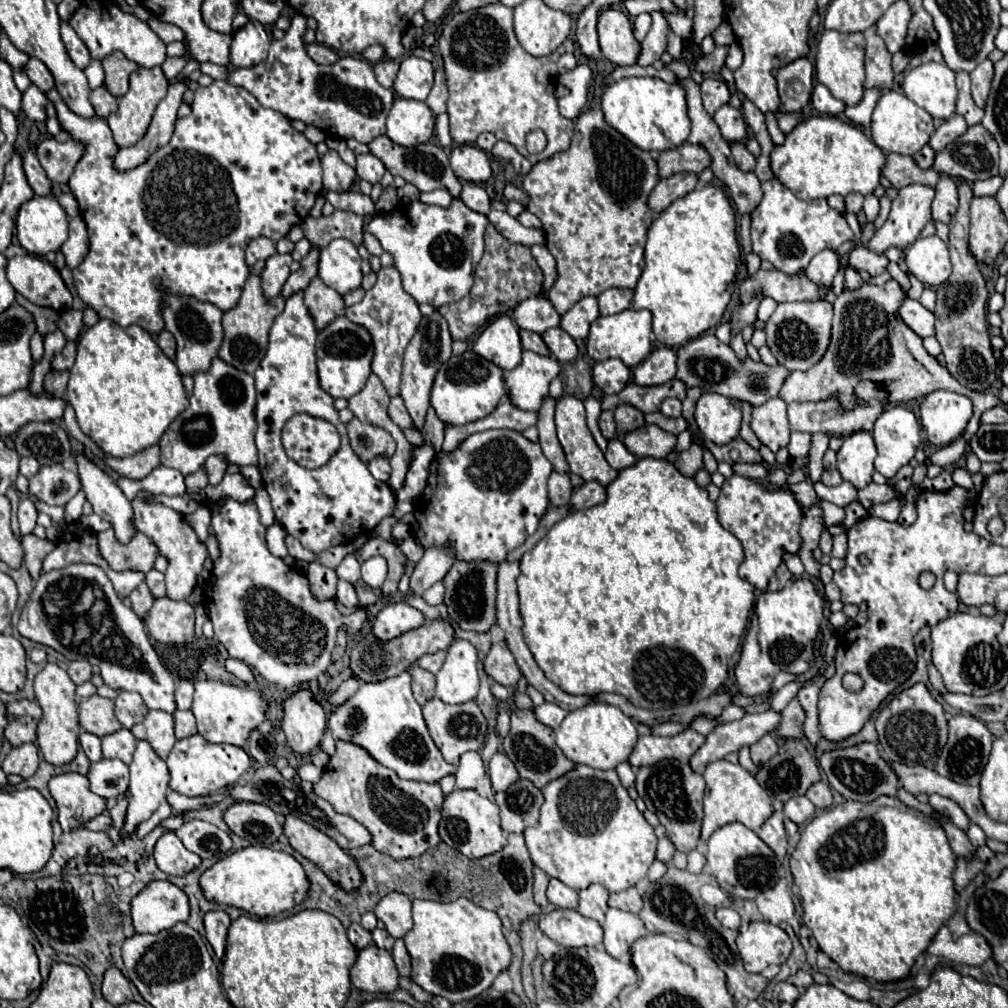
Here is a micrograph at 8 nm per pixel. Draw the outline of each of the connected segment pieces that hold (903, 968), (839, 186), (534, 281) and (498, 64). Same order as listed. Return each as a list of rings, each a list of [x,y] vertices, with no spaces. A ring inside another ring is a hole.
[[[882,795],[876,801],[870,803],[860,803],[860,801],[844,801],[842,805],[836,805],[832,809],[826,809],[824,813],[816,815],[802,831],[802,837],[790,855],[790,869],[794,875],[794,885],[797,887],[799,899],[803,909],[803,924],[812,931],[814,939],[818,941],[820,951],[824,951],[838,967],[846,973],[854,973],[858,977],[868,977],[876,981],[896,981],[902,979],[910,973],[914,967],[916,959],[926,951],[930,939],[936,935],[936,931],[954,915],[956,911],[956,901],[954,901],[954,883],[952,883],[952,871],[954,871],[954,861],[956,855],[948,847],[948,839],[944,835],[944,829],[930,817],[922,815],[916,809],[906,807],[902,801],[896,797]]]
[[[814,115],[798,123],[782,145],[774,145],[772,153],[774,177],[784,183],[798,199],[818,199],[830,197],[834,193],[874,193],[880,185],[880,171],[884,167],[884,153],[870,141],[858,127],[828,115]]]
[[[494,225],[486,227],[486,249],[482,261],[474,269],[474,285],[472,291],[456,301],[438,307],[438,313],[448,321],[452,339],[470,339],[480,327],[484,327],[484,321],[496,317],[496,315],[510,315],[518,303],[524,299],[540,293],[542,287],[542,269],[538,267],[536,259],[530,253],[530,247],[510,243],[506,237],[502,237]]]
[[[494,3],[468,13],[456,13],[438,39],[440,53],[444,57],[446,81],[448,81],[448,115],[450,135],[456,143],[476,143],[484,131],[494,133],[498,139],[512,143],[532,163],[544,161],[556,151],[566,151],[572,137],[572,121],[562,117],[554,87],[558,83],[556,63],[560,55],[572,53],[574,43],[566,39],[548,57],[532,57],[518,43],[512,29],[512,9]],[[532,129],[542,129],[548,137],[548,145],[542,153],[528,153],[524,137]]]

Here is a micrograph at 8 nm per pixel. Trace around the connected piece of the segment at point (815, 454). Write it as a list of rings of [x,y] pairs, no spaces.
[[[812,433],[812,447],[810,447],[810,453],[808,453],[808,459],[810,459],[810,479],[812,481],[818,481],[824,467],[822,467],[822,455],[824,451],[828,449],[828,435],[826,433]]]

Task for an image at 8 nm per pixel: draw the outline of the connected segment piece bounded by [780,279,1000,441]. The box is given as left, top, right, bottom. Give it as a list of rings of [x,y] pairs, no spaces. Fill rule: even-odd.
[[[890,279],[884,285],[862,283],[862,287],[844,291],[834,301],[832,337],[822,359],[806,371],[794,371],[780,389],[780,398],[787,404],[792,401],[826,401],[836,399],[842,409],[852,411],[858,407],[856,387],[862,379],[882,383],[888,393],[888,403],[908,403],[920,399],[932,391],[960,391],[972,397],[973,417],[970,419],[963,438],[969,441],[980,426],[980,417],[986,409],[1000,405],[1000,399],[992,393],[974,393],[962,387],[948,369],[922,345],[922,339],[900,319],[898,309],[906,299],[906,291],[898,281]]]

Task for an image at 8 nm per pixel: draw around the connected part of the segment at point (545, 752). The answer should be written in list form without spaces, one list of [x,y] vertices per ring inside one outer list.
[[[522,709],[512,711],[512,733],[508,733],[508,737],[504,739],[504,753],[516,765],[520,777],[532,781],[538,789],[542,789],[546,783],[550,783],[552,779],[564,775],[574,767],[574,763],[566,759],[564,753],[556,747],[554,731],[542,725],[534,717],[534,711],[522,711]]]

